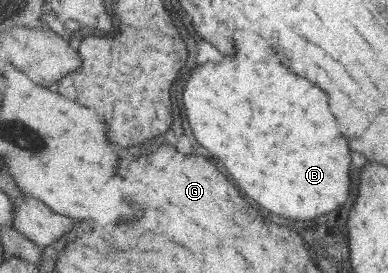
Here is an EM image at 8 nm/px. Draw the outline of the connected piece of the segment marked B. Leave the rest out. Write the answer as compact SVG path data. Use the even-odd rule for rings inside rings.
M229 58L221 64L205 62L193 70L183 86L185 118L195 140L221 160L235 184L259 206L273 214L313 220L325 212L337 210L349 200L349 148L341 136L335 118L327 108L327 96L309 80L297 78L289 68L247 68L243 60L233 68Z

